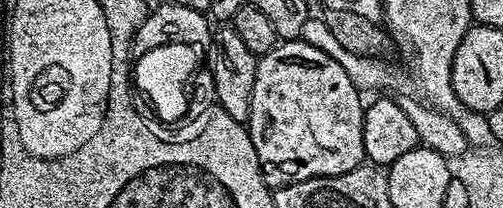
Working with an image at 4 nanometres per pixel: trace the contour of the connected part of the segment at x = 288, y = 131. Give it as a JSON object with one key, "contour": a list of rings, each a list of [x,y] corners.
{"contour":[[[282,40],[261,55],[256,84],[252,84],[248,129],[266,185],[277,188],[309,178],[340,176],[363,165],[366,153],[361,97],[348,72],[312,44]]]}

